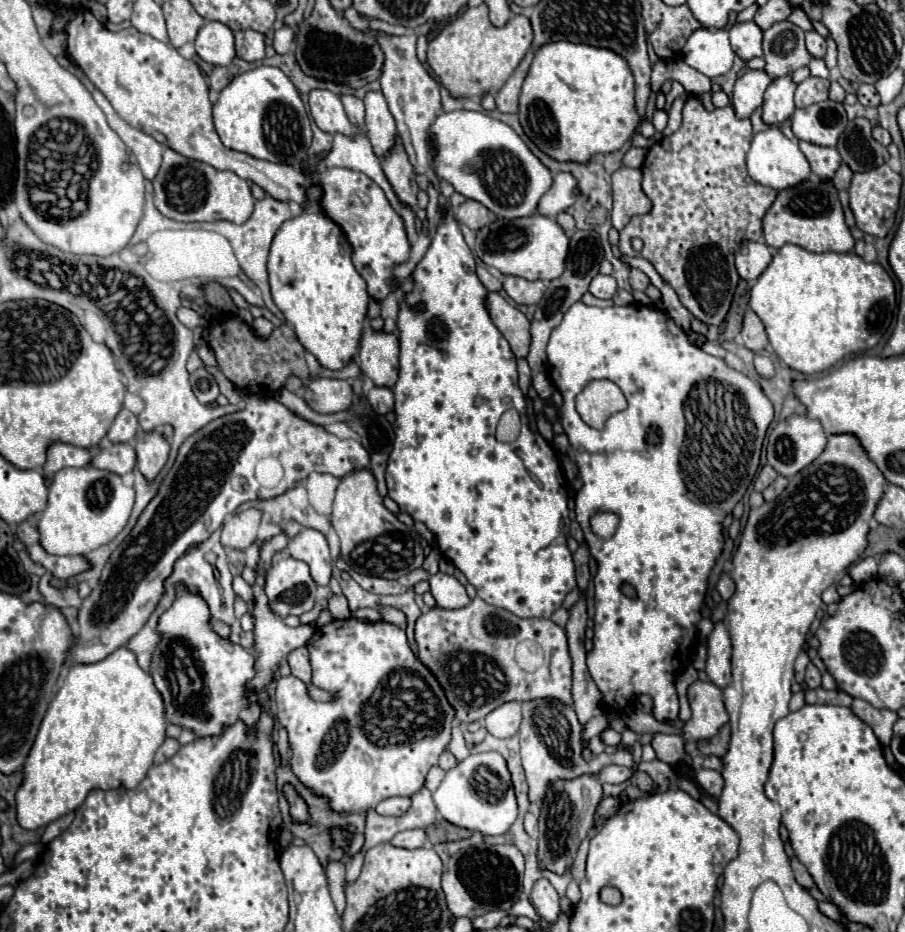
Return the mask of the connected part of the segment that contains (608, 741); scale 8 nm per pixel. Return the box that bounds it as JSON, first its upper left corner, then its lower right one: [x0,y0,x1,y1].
[599,728,621,746]

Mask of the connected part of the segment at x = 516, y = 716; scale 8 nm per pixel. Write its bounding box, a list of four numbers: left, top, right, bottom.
[485,702,521,738]

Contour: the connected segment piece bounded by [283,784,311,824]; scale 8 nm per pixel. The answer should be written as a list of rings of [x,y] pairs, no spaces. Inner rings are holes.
[[[285,784],[283,786],[283,794],[289,802],[289,814],[291,814],[291,820],[295,824],[311,824],[311,814],[309,814],[309,806],[307,802],[297,794],[295,786],[293,784]]]

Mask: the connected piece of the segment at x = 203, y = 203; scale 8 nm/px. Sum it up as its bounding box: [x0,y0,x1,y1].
[151,148,255,224]

